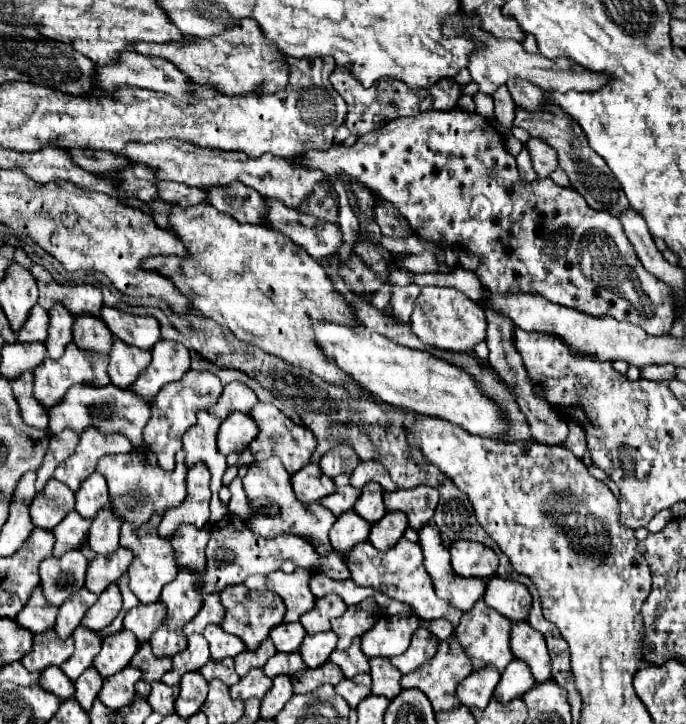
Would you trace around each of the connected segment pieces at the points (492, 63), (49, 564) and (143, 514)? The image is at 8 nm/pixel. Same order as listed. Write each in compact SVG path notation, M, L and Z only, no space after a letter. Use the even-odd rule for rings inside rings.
M462 15L462 19L456 17L456 21L448 21L448 25L444 25L444 33L458 33L460 29L468 29L468 33L472 33L472 37L476 37L480 43L484 43L484 49L480 49L480 53L472 53L472 65L468 65L468 71L482 93L492 95L510 77L532 81L542 91L560 91L560 93L566 93L570 89L572 91L592 91L592 89L600 89L600 85L604 85L604 77L600 77L600 73L592 73L592 71L576 65L574 61L568 61L564 57L548 59L540 53L526 53L518 41L496 39L496 37L484 33L474 17Z
M68 551L62 557L48 557L40 563L40 579L48 603L60 607L72 593L84 587L88 561L80 551Z
M132 451L124 455L108 455L102 457L96 471L100 471L106 481L110 495L116 497L116 505L120 505L120 513L124 513L124 519L132 525L140 525L152 517L152 513L164 513L170 507L178 507L186 497L186 475L188 467L184 463L184 451L176 455L176 469L164 471L156 455L152 451Z

